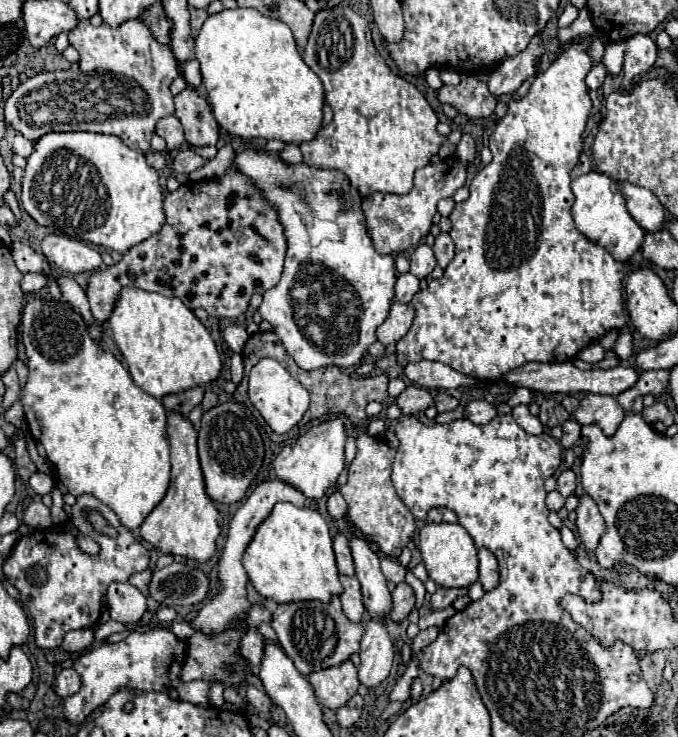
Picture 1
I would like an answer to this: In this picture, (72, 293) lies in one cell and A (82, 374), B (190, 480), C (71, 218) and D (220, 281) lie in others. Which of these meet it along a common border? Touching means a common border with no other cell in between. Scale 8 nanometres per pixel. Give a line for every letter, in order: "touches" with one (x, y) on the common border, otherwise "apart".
A: touches (80, 314)
B: apart
C: apart
D: touches (90, 309)

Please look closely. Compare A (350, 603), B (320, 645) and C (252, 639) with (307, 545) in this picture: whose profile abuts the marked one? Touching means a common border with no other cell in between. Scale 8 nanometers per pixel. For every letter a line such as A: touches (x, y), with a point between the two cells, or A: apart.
A: touches (341, 583)
B: touches (308, 599)
C: apart

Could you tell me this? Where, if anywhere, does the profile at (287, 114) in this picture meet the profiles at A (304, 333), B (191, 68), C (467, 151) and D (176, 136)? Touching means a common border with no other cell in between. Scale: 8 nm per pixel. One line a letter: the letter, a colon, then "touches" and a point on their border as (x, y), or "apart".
A: touches (240, 137)
B: touches (200, 73)
C: apart
D: apart

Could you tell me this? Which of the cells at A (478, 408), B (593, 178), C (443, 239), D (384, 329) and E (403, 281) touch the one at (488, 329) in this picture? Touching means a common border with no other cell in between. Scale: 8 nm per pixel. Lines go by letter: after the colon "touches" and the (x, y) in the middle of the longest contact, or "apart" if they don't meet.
A: apart
B: touches (584, 234)
C: touches (454, 250)
D: touches (411, 322)
E: touches (414, 295)

